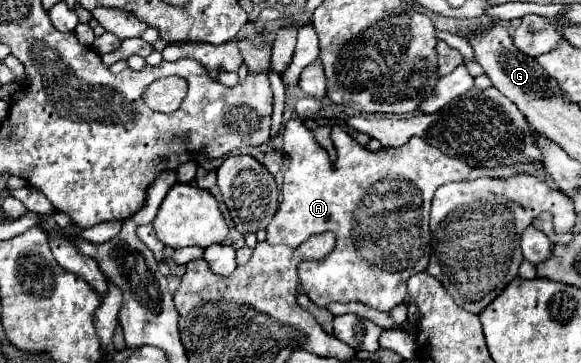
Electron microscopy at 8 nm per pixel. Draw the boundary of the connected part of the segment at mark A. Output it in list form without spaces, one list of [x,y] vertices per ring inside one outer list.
[[[297,124],[287,130],[283,128],[283,150],[291,158],[291,164],[283,176],[283,200],[265,230],[267,242],[297,248],[307,238],[331,230],[337,238],[333,252],[323,260],[303,260],[297,266],[299,282],[305,294],[317,306],[327,306],[331,302],[361,302],[379,312],[389,312],[391,308],[403,304],[403,300],[407,298],[407,280],[413,274],[423,272],[429,264],[429,208],[435,190],[447,182],[467,180],[469,166],[459,158],[445,156],[419,136],[413,136],[399,148],[381,148],[377,152],[369,152],[359,146],[341,126],[333,126],[331,136],[337,150],[335,162],[331,162],[327,150],[315,142],[313,134],[305,126]]]

